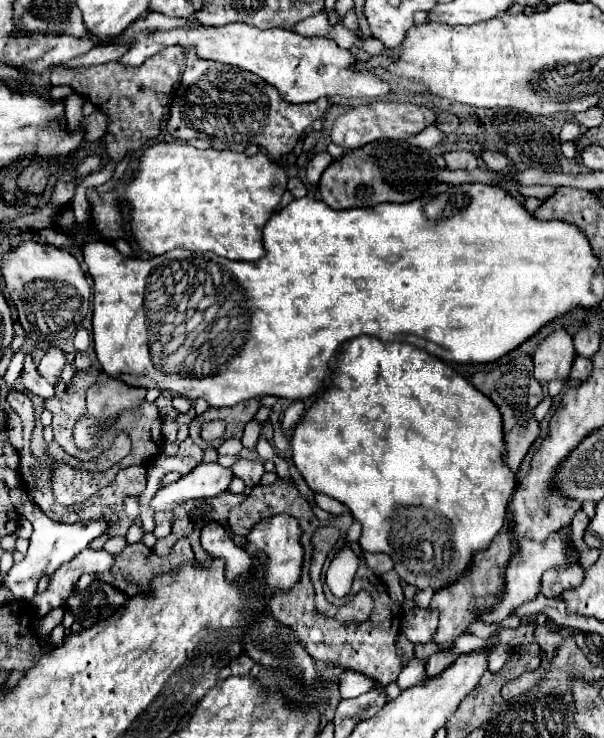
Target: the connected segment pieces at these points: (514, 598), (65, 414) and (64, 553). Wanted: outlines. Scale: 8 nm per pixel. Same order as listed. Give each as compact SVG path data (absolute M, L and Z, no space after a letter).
M560 528L560 532L556 532L556 536L548 536L548 540L544 544L536 544L536 540L524 540L524 544L520 544L520 552L516 552L516 556L512 556L512 560L508 562L508 568L504 572L504 592L500 598L500 604L496 604L496 608L492 608L492 612L484 612L484 616L480 616L478 622L484 624L502 624L508 616L512 616L516 612L516 608L520 608L526 602L532 602L542 588L542 574L546 570L552 568L568 568L568 564L572 564L572 560L580 562L580 552L572 540L572 528Z
M76 370L72 380L62 386L56 386L56 396L44 400L44 408L48 408L54 416L52 430L54 440L68 452L74 454L74 424L84 416L86 408L86 390L98 378L96 370Z
M22 482L18 484L18 488L22 490L22 498L24 498L24 518L32 522L34 526L34 534L30 538L30 548L28 554L24 556L22 562L14 564L10 568L10 572L4 576L4 586L8 590L14 592L14 596L18 600L32 600L36 594L36 584L42 576L56 572L62 564L70 562L76 554L80 554L84 548L88 548L88 544L104 534L108 534L110 528L110 518L98 518L98 520L90 520L90 522L76 522L76 524L64 524L64 522L54 522L50 520L28 496L26 488L22 488Z

